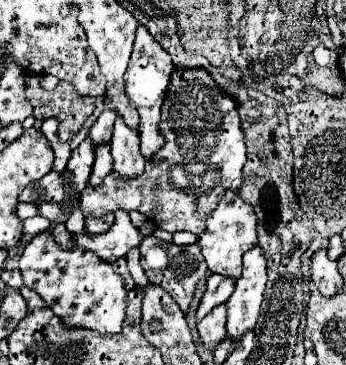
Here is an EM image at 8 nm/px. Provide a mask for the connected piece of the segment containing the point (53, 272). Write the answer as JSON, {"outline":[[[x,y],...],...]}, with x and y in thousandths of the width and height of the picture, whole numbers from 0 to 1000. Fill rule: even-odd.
{"outline":[[[142,633],[101,644],[55,710],[55,742],[78,786],[107,797],[159,863],[182,868],[194,896],[246,896],[286,912],[344,912],[361,879],[355,759],[275,693],[223,677],[182,688]]]}

